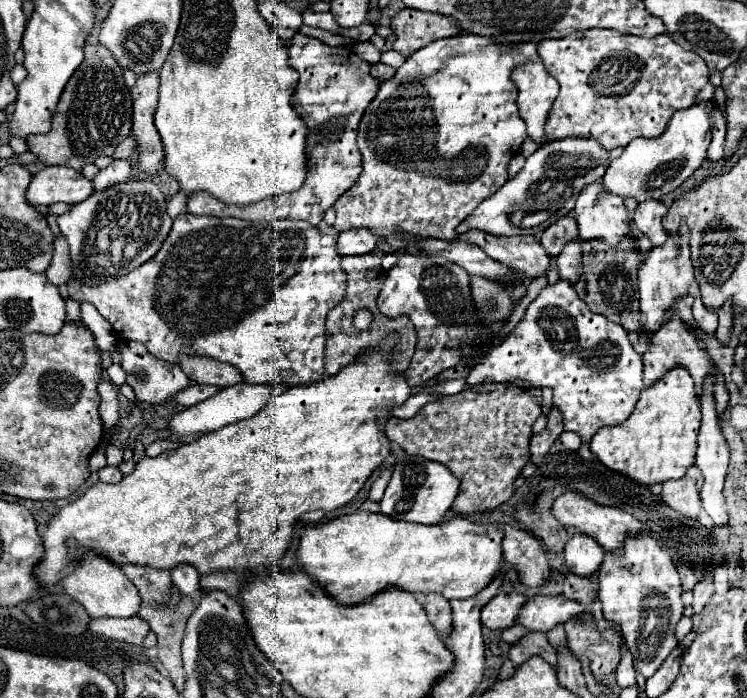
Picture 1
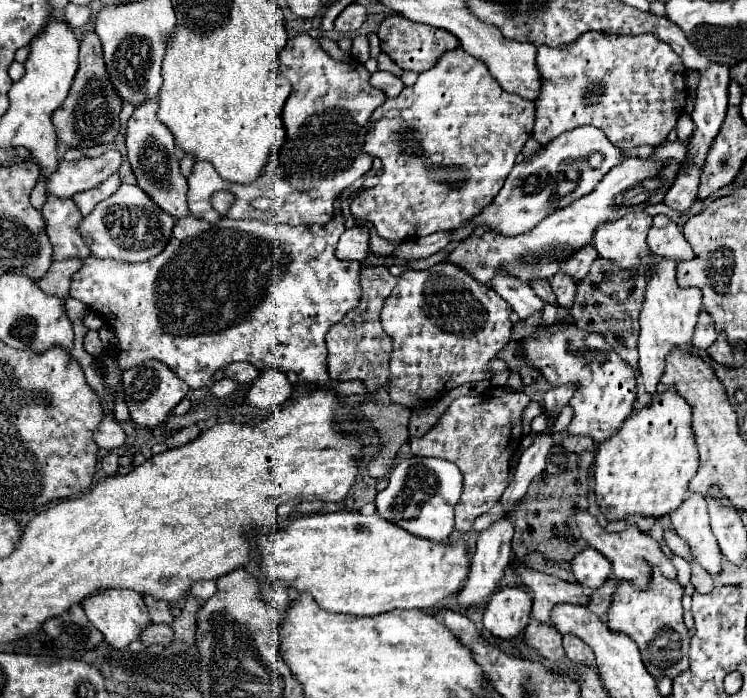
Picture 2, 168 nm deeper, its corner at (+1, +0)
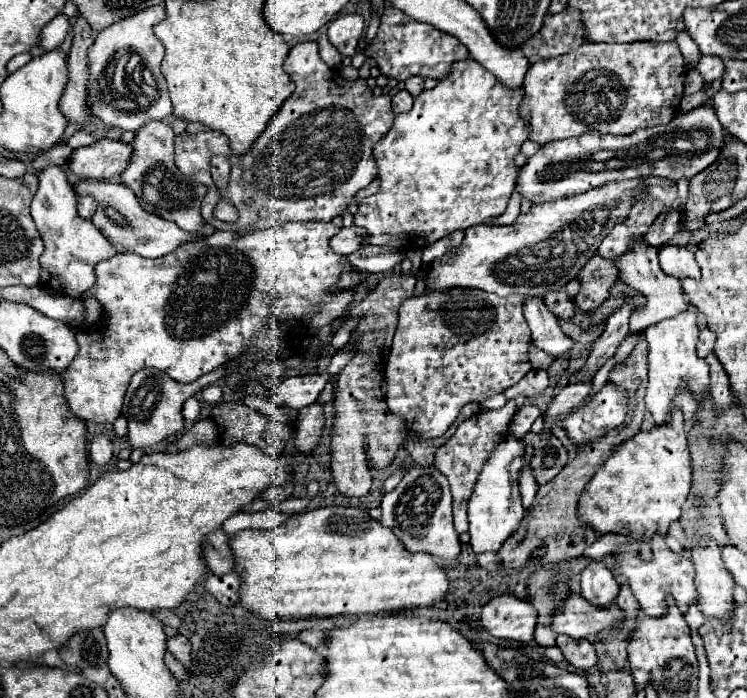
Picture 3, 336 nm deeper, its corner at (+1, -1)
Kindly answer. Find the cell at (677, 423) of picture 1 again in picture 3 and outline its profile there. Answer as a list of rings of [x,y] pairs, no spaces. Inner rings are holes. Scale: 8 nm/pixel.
[[[672,412],[672,420],[654,426],[648,432],[638,432],[634,440],[622,444],[606,464],[598,468],[594,478],[586,484],[580,502],[578,518],[584,528],[602,534],[624,534],[638,542],[642,560],[652,558],[650,540],[654,534],[666,534],[670,524],[680,520],[682,506],[690,492],[690,452],[686,444],[682,412]]]

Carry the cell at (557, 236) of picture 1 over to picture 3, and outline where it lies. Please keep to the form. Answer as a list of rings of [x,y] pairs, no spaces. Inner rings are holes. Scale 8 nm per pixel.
[[[594,256],[594,260],[590,260],[590,264],[586,264],[578,276],[582,276],[582,288],[576,300],[576,308],[580,312],[592,312],[610,296],[610,288],[618,280],[620,272],[612,260]]]

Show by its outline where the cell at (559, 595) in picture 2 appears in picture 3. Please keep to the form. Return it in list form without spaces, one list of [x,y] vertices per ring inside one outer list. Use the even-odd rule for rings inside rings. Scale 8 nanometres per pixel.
[[[570,594],[562,608],[554,614],[552,628],[558,634],[568,634],[574,640],[592,640],[600,632],[618,626],[624,612],[614,604],[610,608],[594,608],[580,594]]]

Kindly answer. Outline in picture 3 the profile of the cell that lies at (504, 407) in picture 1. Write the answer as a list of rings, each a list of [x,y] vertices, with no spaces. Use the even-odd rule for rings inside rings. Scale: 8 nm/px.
[[[508,400],[508,404],[500,410],[482,410],[480,414],[472,416],[470,420],[464,420],[454,436],[436,450],[436,460],[434,466],[448,478],[450,482],[450,490],[452,490],[452,510],[454,510],[454,526],[456,530],[468,532],[468,516],[466,516],[466,504],[468,498],[472,496],[474,484],[480,476],[482,464],[486,464],[486,456],[490,456],[490,452],[508,436],[508,426],[512,422],[516,414],[516,402]]]

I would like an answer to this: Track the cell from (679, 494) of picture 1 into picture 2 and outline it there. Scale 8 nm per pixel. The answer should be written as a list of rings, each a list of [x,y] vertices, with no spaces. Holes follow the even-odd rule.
[[[688,493],[682,505],[670,513],[670,519],[672,519],[672,529],[690,545],[698,563],[710,575],[720,573],[722,555],[718,551],[718,543],[708,523],[704,497],[698,493]]]

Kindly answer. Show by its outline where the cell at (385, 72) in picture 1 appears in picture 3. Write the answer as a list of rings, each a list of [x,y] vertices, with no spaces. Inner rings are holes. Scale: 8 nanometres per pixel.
[[[400,90],[394,98],[392,98],[392,108],[396,114],[402,114],[402,112],[408,112],[414,104],[414,98],[410,96],[408,90]]]

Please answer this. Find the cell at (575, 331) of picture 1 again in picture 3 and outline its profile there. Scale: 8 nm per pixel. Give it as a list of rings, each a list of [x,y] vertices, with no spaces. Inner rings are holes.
[[[608,382],[590,402],[568,414],[562,420],[562,428],[576,446],[582,446],[584,442],[596,440],[618,428],[626,418],[626,412],[626,392]]]

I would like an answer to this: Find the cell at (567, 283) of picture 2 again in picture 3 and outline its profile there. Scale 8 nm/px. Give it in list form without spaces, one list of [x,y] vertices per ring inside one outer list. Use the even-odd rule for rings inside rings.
[[[564,290],[548,292],[548,294],[544,296],[544,304],[546,304],[546,308],[548,308],[556,318],[560,318],[560,320],[570,320],[570,318],[574,316],[574,312],[576,312],[574,302],[566,296]]]

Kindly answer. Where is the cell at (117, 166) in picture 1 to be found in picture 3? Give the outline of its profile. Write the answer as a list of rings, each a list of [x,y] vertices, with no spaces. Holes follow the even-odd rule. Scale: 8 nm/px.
[[[80,196],[78,198],[78,214],[86,220],[90,220],[96,212],[96,204],[94,204],[94,198],[92,196]]]

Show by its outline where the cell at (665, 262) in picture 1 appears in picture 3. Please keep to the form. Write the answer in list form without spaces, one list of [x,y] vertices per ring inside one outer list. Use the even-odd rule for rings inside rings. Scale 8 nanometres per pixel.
[[[686,310],[670,320],[662,320],[650,328],[644,330],[646,342],[648,342],[648,370],[650,370],[650,382],[646,392],[646,406],[652,412],[656,424],[666,424],[670,420],[670,414],[674,412],[672,400],[678,394],[680,388],[688,386],[692,396],[698,402],[704,402],[708,388],[710,388],[710,368],[706,360],[696,356],[696,340],[698,340],[698,312]]]

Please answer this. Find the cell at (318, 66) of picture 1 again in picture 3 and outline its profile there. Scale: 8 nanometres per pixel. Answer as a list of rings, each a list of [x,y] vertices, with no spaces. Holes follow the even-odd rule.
[[[316,42],[296,44],[284,62],[284,70],[290,76],[290,80],[296,84],[296,90],[282,104],[282,108],[272,116],[268,128],[258,136],[258,140],[252,144],[252,148],[246,154],[242,156],[234,154],[230,150],[226,134],[222,136],[216,130],[206,130],[198,134],[184,132],[184,134],[178,134],[174,140],[176,166],[192,180],[208,186],[208,194],[202,200],[202,218],[216,230],[256,232],[256,230],[266,230],[286,222],[330,222],[332,218],[342,216],[350,200],[356,196],[356,192],[366,188],[376,178],[376,160],[372,156],[372,150],[374,150],[374,144],[378,144],[392,128],[394,112],[390,106],[390,96],[374,96],[372,88],[364,80],[356,80],[356,82],[342,80],[330,66],[326,66],[320,60]],[[214,154],[224,154],[230,158],[232,170],[230,170],[230,180],[226,190],[218,190],[210,176],[210,158]],[[218,200],[230,200],[238,208],[236,222],[226,224],[214,218],[212,210]]]

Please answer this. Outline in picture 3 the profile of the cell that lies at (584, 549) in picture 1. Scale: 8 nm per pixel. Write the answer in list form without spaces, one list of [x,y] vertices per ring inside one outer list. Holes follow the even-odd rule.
[[[592,562],[588,568],[582,570],[580,586],[582,586],[580,594],[598,608],[614,604],[614,598],[618,596],[620,590],[620,584],[616,582],[614,574],[602,562]]]

